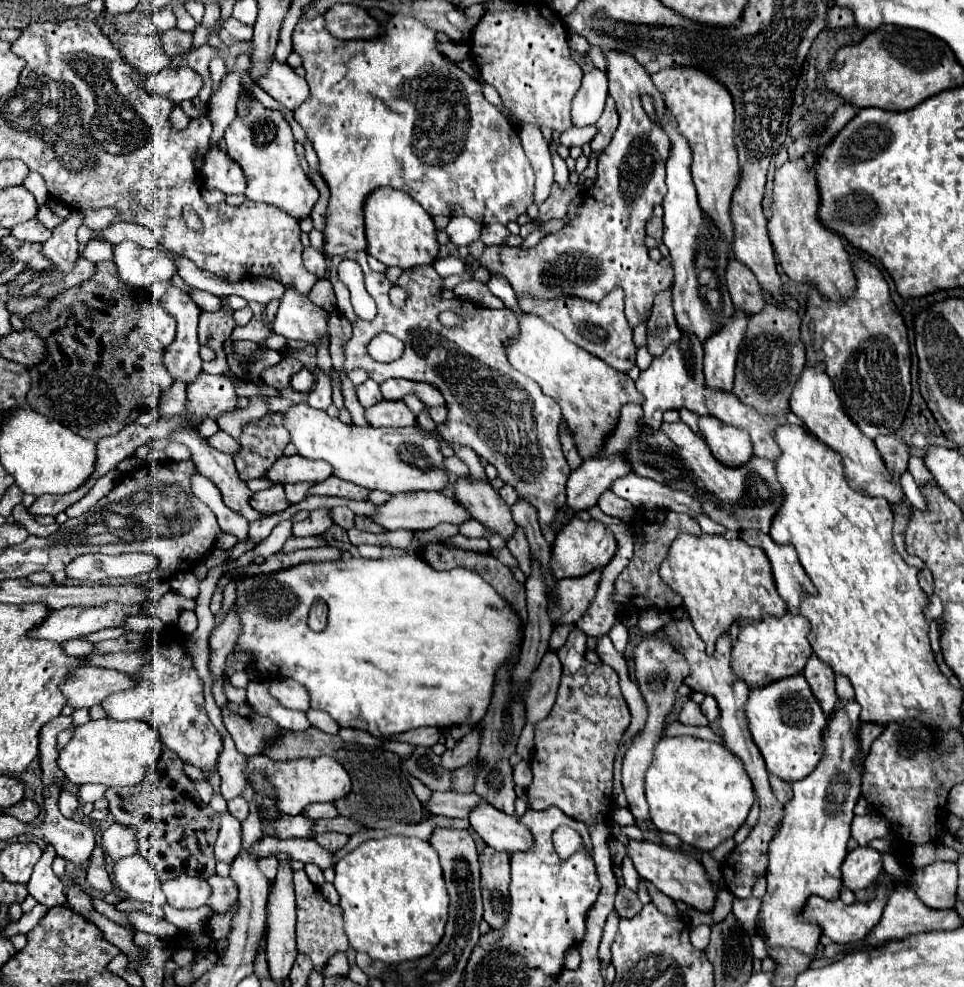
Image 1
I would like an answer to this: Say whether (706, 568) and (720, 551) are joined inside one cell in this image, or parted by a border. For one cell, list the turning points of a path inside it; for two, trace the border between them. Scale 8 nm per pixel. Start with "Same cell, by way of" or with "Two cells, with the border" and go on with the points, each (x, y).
Same cell, by way of (725, 558)

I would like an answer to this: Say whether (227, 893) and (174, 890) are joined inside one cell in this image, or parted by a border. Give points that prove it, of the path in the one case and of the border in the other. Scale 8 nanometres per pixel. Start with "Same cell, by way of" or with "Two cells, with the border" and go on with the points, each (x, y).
Two cells, with the border (207, 904), (208, 899), (212, 896), (212, 888), (210, 887), (208, 880)

